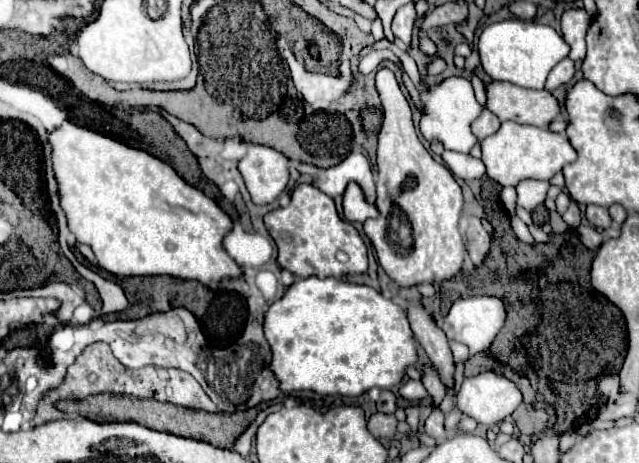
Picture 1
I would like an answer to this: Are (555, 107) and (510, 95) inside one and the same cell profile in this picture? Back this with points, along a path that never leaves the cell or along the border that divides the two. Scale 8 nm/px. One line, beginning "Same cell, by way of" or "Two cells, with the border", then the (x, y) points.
Same cell, by way of (533, 96)

